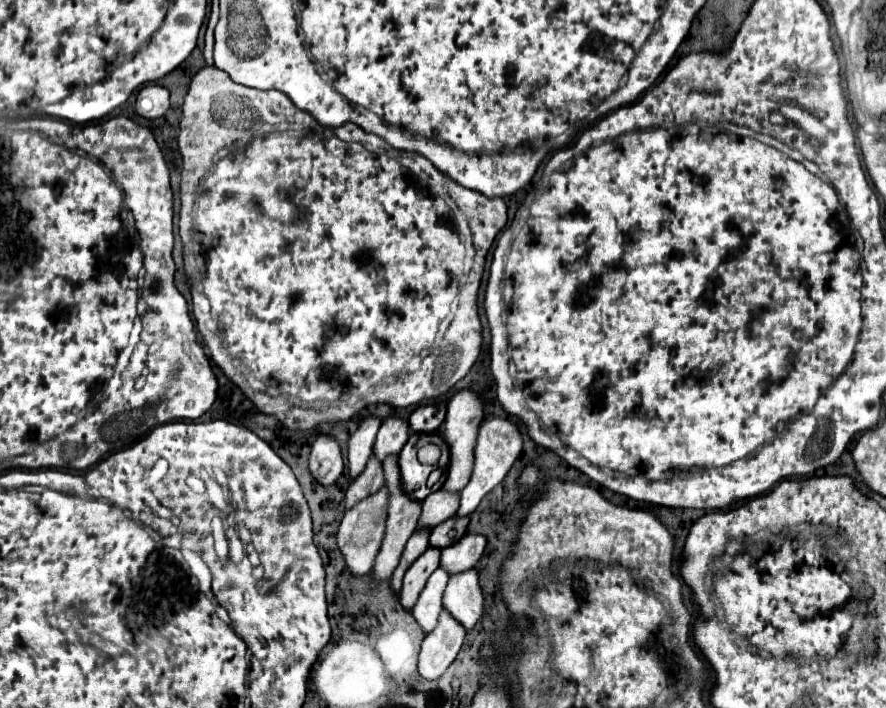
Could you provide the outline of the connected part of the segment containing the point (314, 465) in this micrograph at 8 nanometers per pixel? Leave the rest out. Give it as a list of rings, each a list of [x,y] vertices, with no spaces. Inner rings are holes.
[[[328,434],[318,436],[310,454],[310,472],[314,474],[314,478],[320,484],[328,486],[342,474],[342,470],[344,470],[344,462],[338,440]]]

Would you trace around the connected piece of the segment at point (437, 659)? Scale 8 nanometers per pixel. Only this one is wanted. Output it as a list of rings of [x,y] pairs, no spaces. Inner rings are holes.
[[[442,610],[436,628],[422,642],[422,652],[418,662],[420,676],[428,680],[436,680],[438,676],[442,676],[444,670],[456,658],[464,642],[464,636],[466,628],[456,618],[452,618],[448,610]]]

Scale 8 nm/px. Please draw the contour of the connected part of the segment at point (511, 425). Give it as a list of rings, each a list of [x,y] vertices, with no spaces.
[[[492,418],[492,420],[482,422],[480,432],[478,432],[478,440],[476,440],[476,450],[474,450],[474,456],[476,456],[474,472],[472,472],[468,486],[462,490],[460,508],[458,508],[456,516],[472,514],[478,508],[480,500],[504,480],[504,476],[508,474],[508,470],[512,468],[514,460],[520,454],[522,454],[522,432],[516,422],[506,420],[506,418]]]

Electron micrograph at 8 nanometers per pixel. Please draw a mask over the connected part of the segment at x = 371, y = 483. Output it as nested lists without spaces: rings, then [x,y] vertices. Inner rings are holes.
[[[372,454],[364,472],[350,484],[346,492],[346,508],[356,504],[360,498],[366,498],[368,494],[374,494],[384,484],[384,470],[382,462]]]

